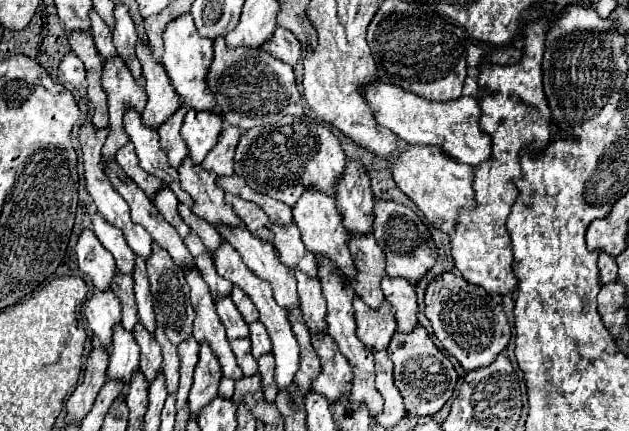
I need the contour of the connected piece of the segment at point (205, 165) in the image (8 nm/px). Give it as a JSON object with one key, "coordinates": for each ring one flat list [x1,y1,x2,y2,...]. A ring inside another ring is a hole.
{"coordinates":[[225,126,217,146,201,162,201,168,215,172,217,176,231,176,233,174,233,152,235,152,235,146,239,142,239,136,241,136,239,128]]}

